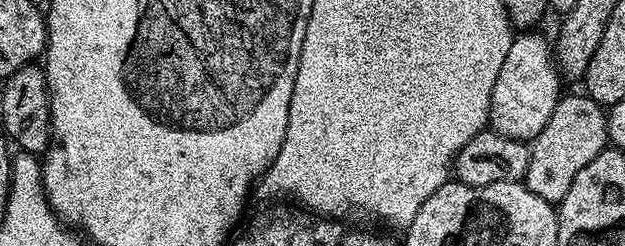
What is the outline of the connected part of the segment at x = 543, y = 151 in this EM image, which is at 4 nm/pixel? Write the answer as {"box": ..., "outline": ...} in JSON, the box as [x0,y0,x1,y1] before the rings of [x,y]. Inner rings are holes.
{"box":[525,93,608,205],"outline":[[[586,93],[564,94],[545,129],[541,129],[537,138],[530,140],[531,156],[525,176],[527,188],[552,205],[562,203],[565,193],[569,193],[569,185],[573,185],[573,177],[577,177],[577,173],[597,157],[597,153],[604,151],[608,143],[604,104],[593,101]]]}

